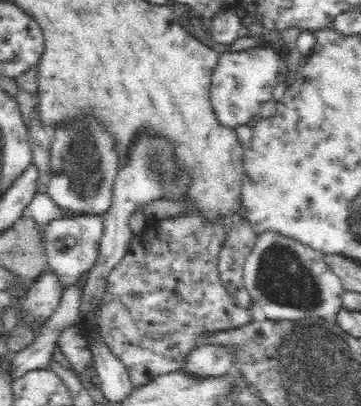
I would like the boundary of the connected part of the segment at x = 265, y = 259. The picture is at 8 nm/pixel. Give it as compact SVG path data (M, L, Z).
M277 230L257 236L255 247L242 266L244 288L271 320L299 320L305 317L333 318L342 307L342 281L322 259L323 252L287 237Z

